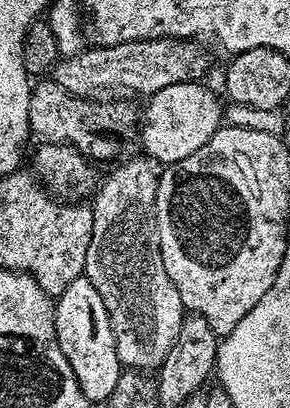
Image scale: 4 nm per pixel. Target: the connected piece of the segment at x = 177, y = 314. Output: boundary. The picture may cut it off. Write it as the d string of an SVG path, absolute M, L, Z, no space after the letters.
M147 159L144 160L128 160L118 165L101 184L99 181L94 192L96 201L90 204L94 230L90 234L83 274L94 290L98 290L98 295L106 305L106 314L110 314L110 330L114 330L114 350L118 350L118 362L125 369L138 372L159 369L170 346L174 346L186 315L178 286L170 282L170 274L166 274L166 266L162 266L162 250L156 233L158 172L151 168L153 165Z

